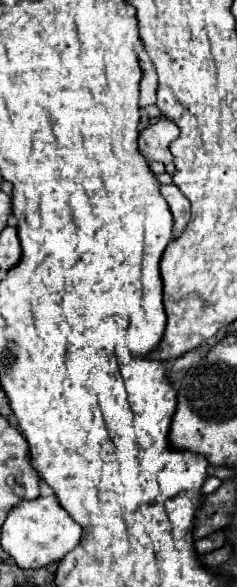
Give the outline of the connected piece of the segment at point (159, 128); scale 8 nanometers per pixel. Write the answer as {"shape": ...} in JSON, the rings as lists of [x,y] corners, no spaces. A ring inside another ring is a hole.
{"shape":[[[160,119],[140,133],[140,151],[148,161],[172,163],[170,143],[178,139],[178,125],[172,119]]]}

